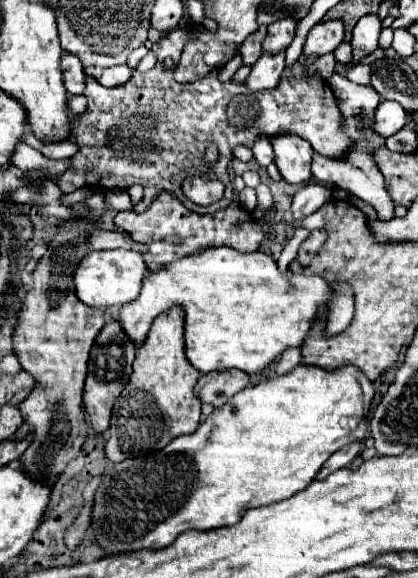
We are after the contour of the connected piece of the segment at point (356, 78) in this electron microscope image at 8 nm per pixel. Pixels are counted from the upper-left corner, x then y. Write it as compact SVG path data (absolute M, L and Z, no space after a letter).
M338 63L338 65L336 65L336 73L340 73L342 77L346 77L346 79L350 79L350 81L354 81L354 83L370 85L370 79L368 79L368 75L370 75L370 67L368 67L368 65L360 65L358 69L352 67L350 71L346 71L346 69L342 67L342 63Z

